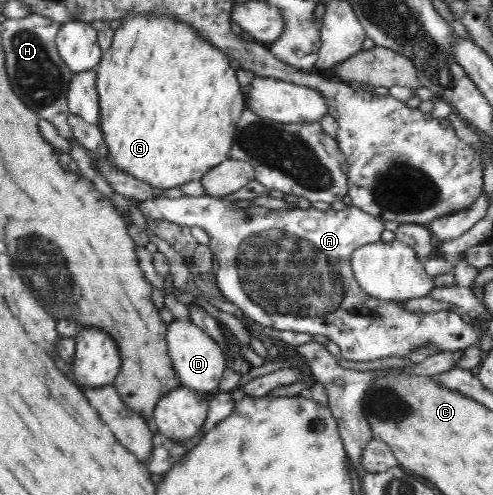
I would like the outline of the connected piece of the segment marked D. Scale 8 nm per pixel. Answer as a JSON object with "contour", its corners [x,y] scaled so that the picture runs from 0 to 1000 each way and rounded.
{"contour":[[[357,642],[339,661],[337,691],[347,733],[367,782],[383,782],[402,794],[418,794],[442,782],[444,768],[458,745],[458,725],[444,695],[389,648],[363,648]]]}

